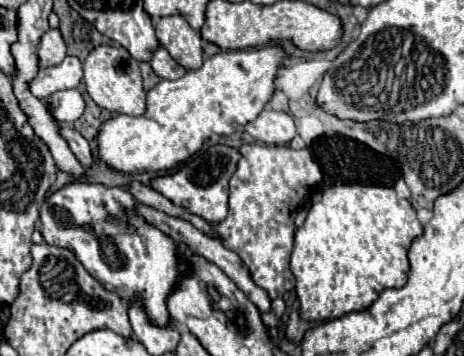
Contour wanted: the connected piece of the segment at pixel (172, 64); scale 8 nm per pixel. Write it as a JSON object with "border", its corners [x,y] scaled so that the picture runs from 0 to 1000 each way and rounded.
{"border":[[[341,132],[332,149],[328,149],[328,166],[323,166],[323,183],[332,194],[332,205],[345,216],[345,222],[384,222],[401,205],[397,188],[384,188],[384,177],[362,154],[362,143],[353,132]]]}

